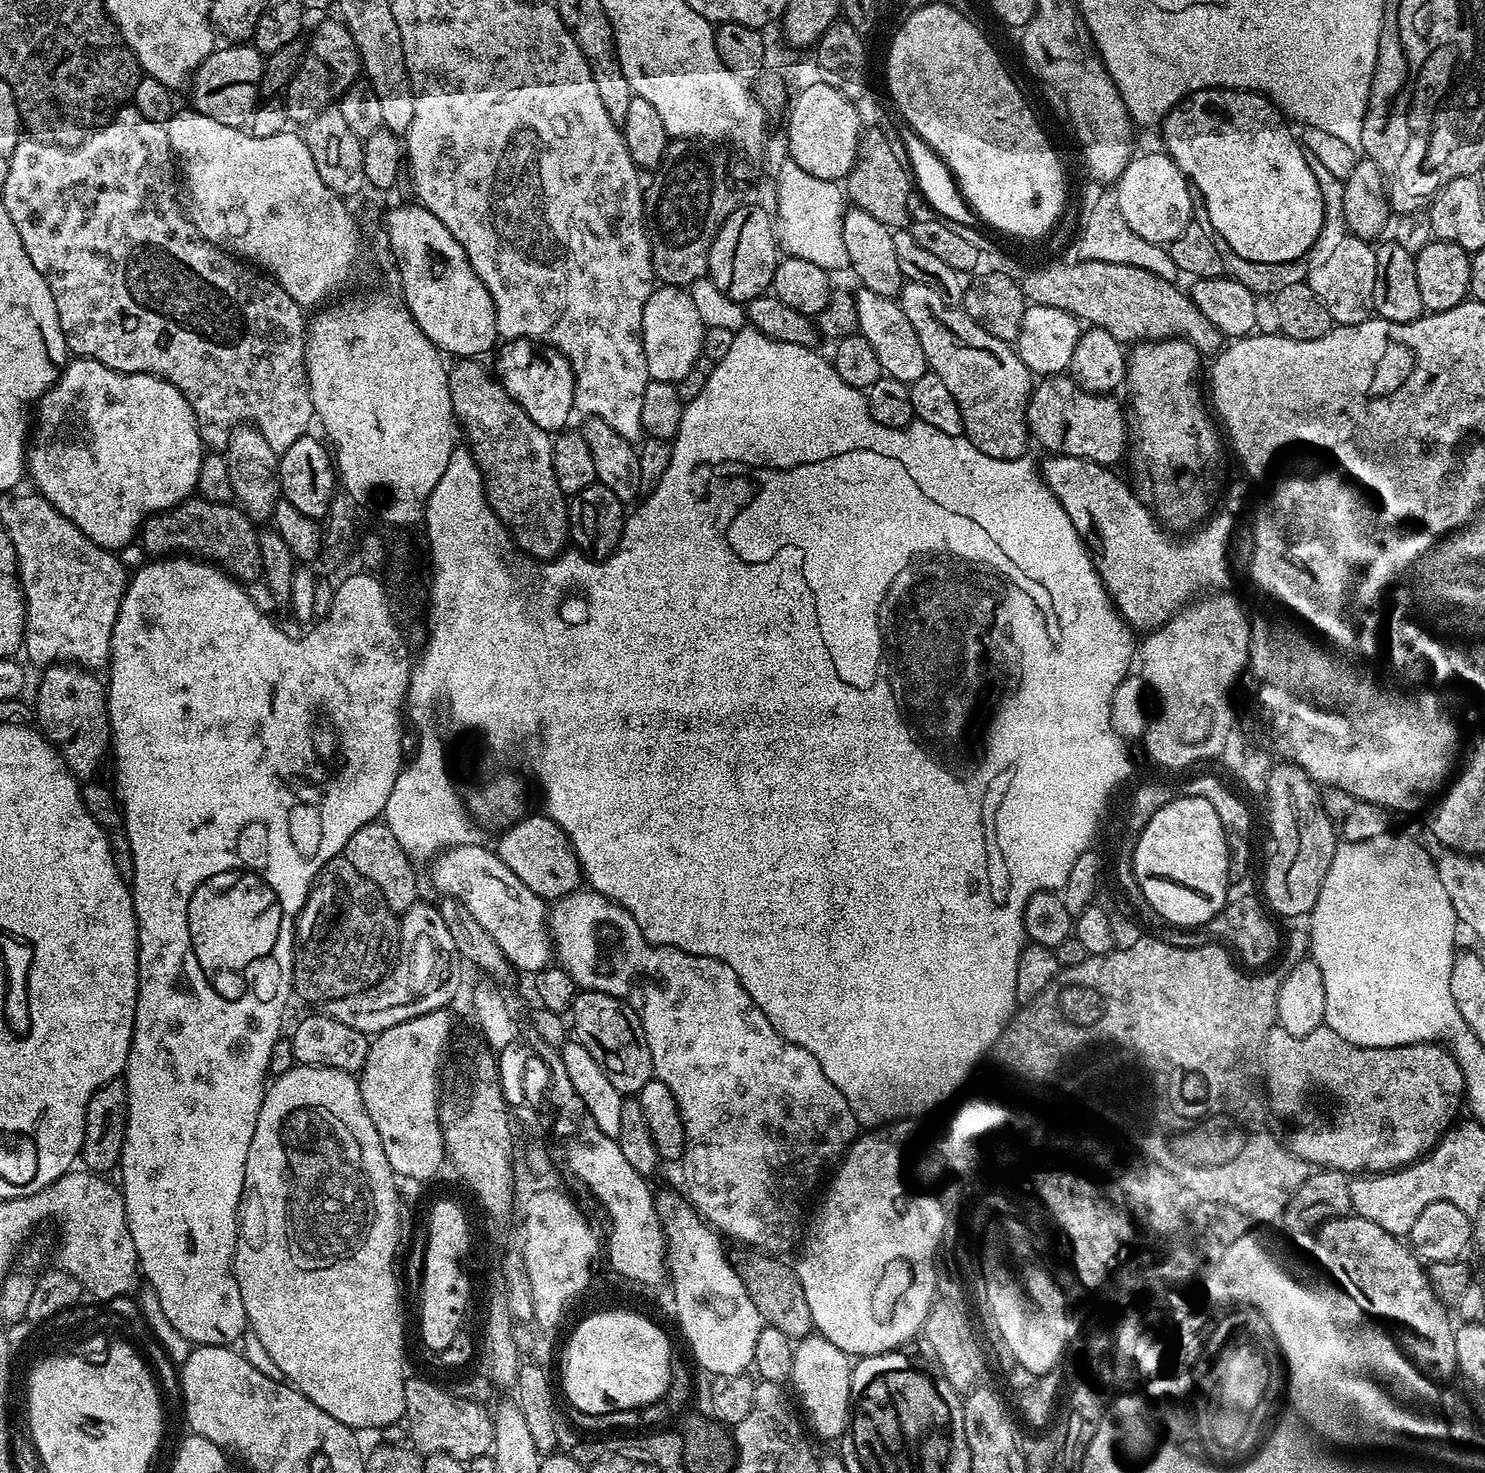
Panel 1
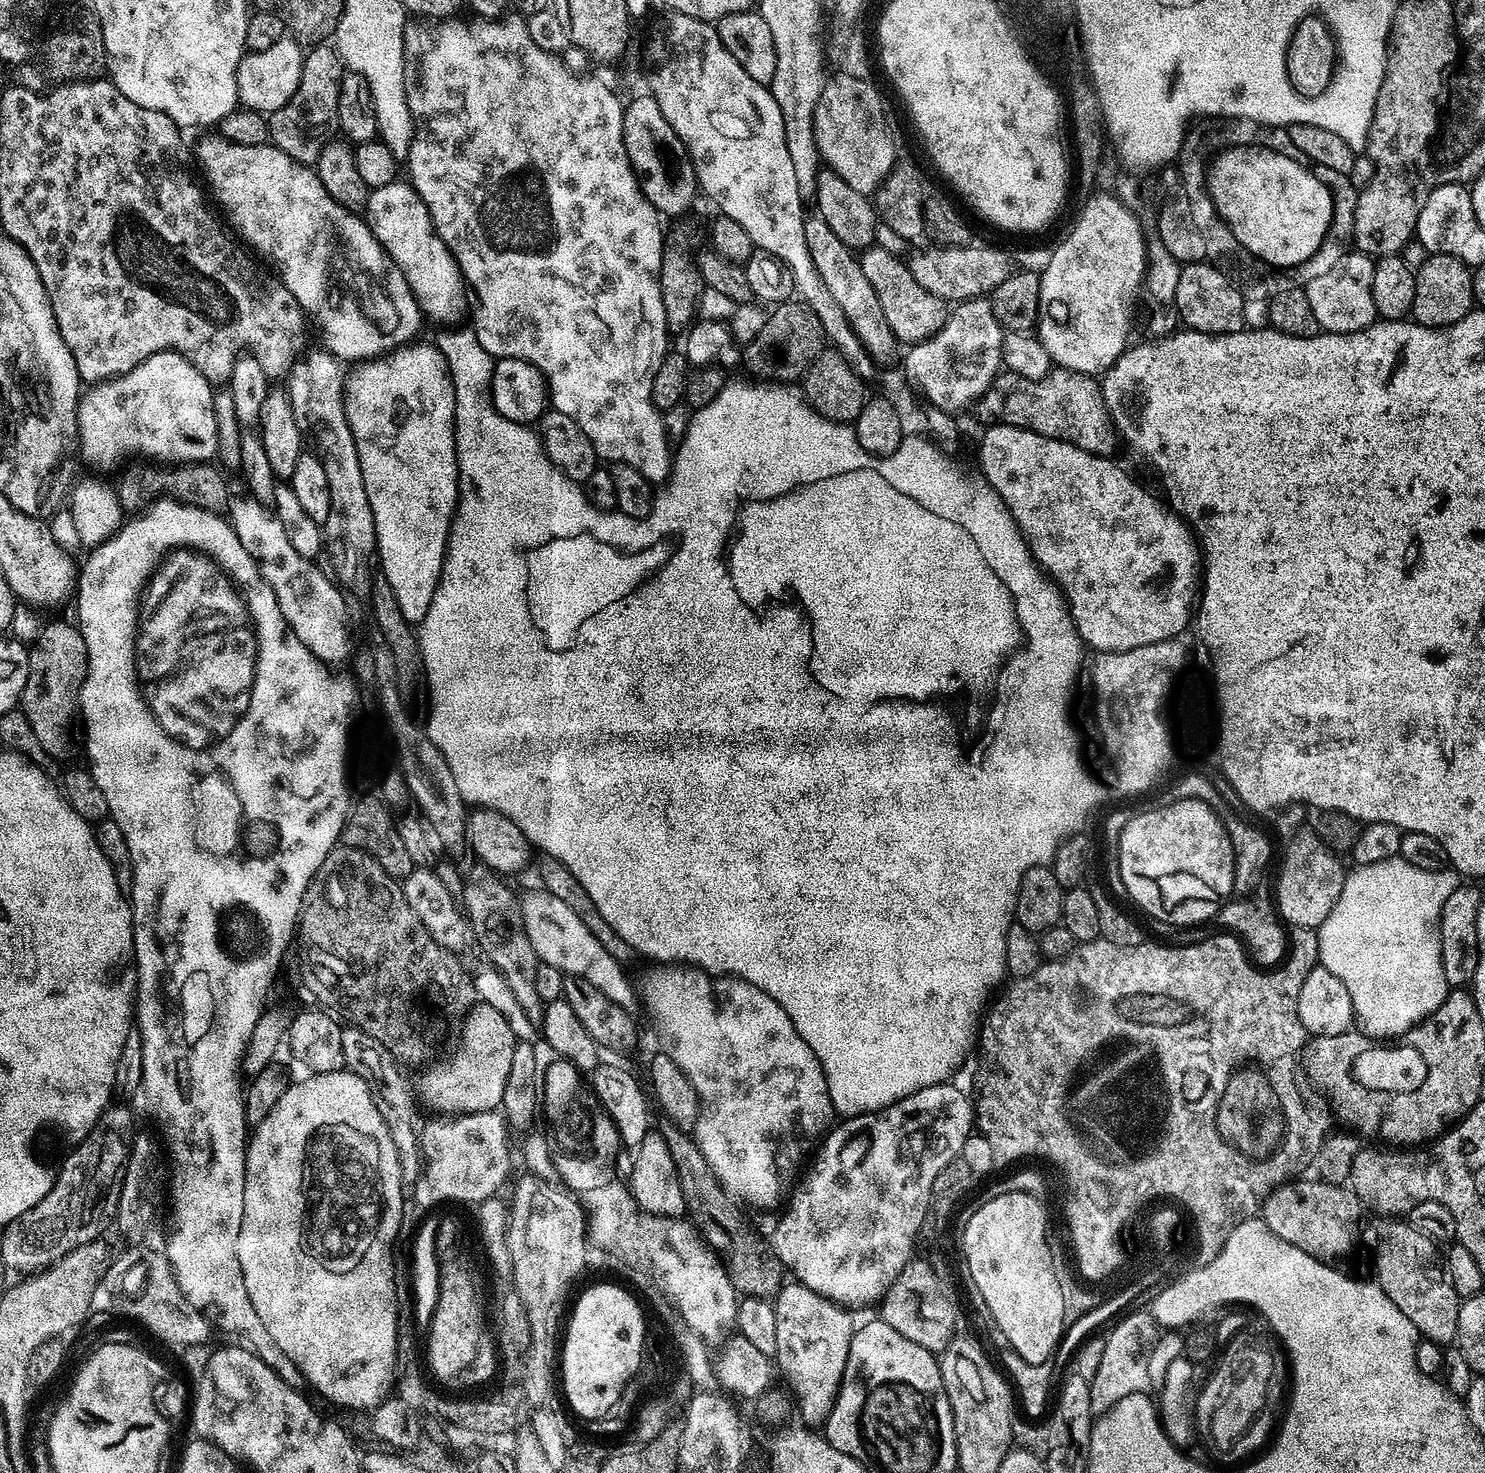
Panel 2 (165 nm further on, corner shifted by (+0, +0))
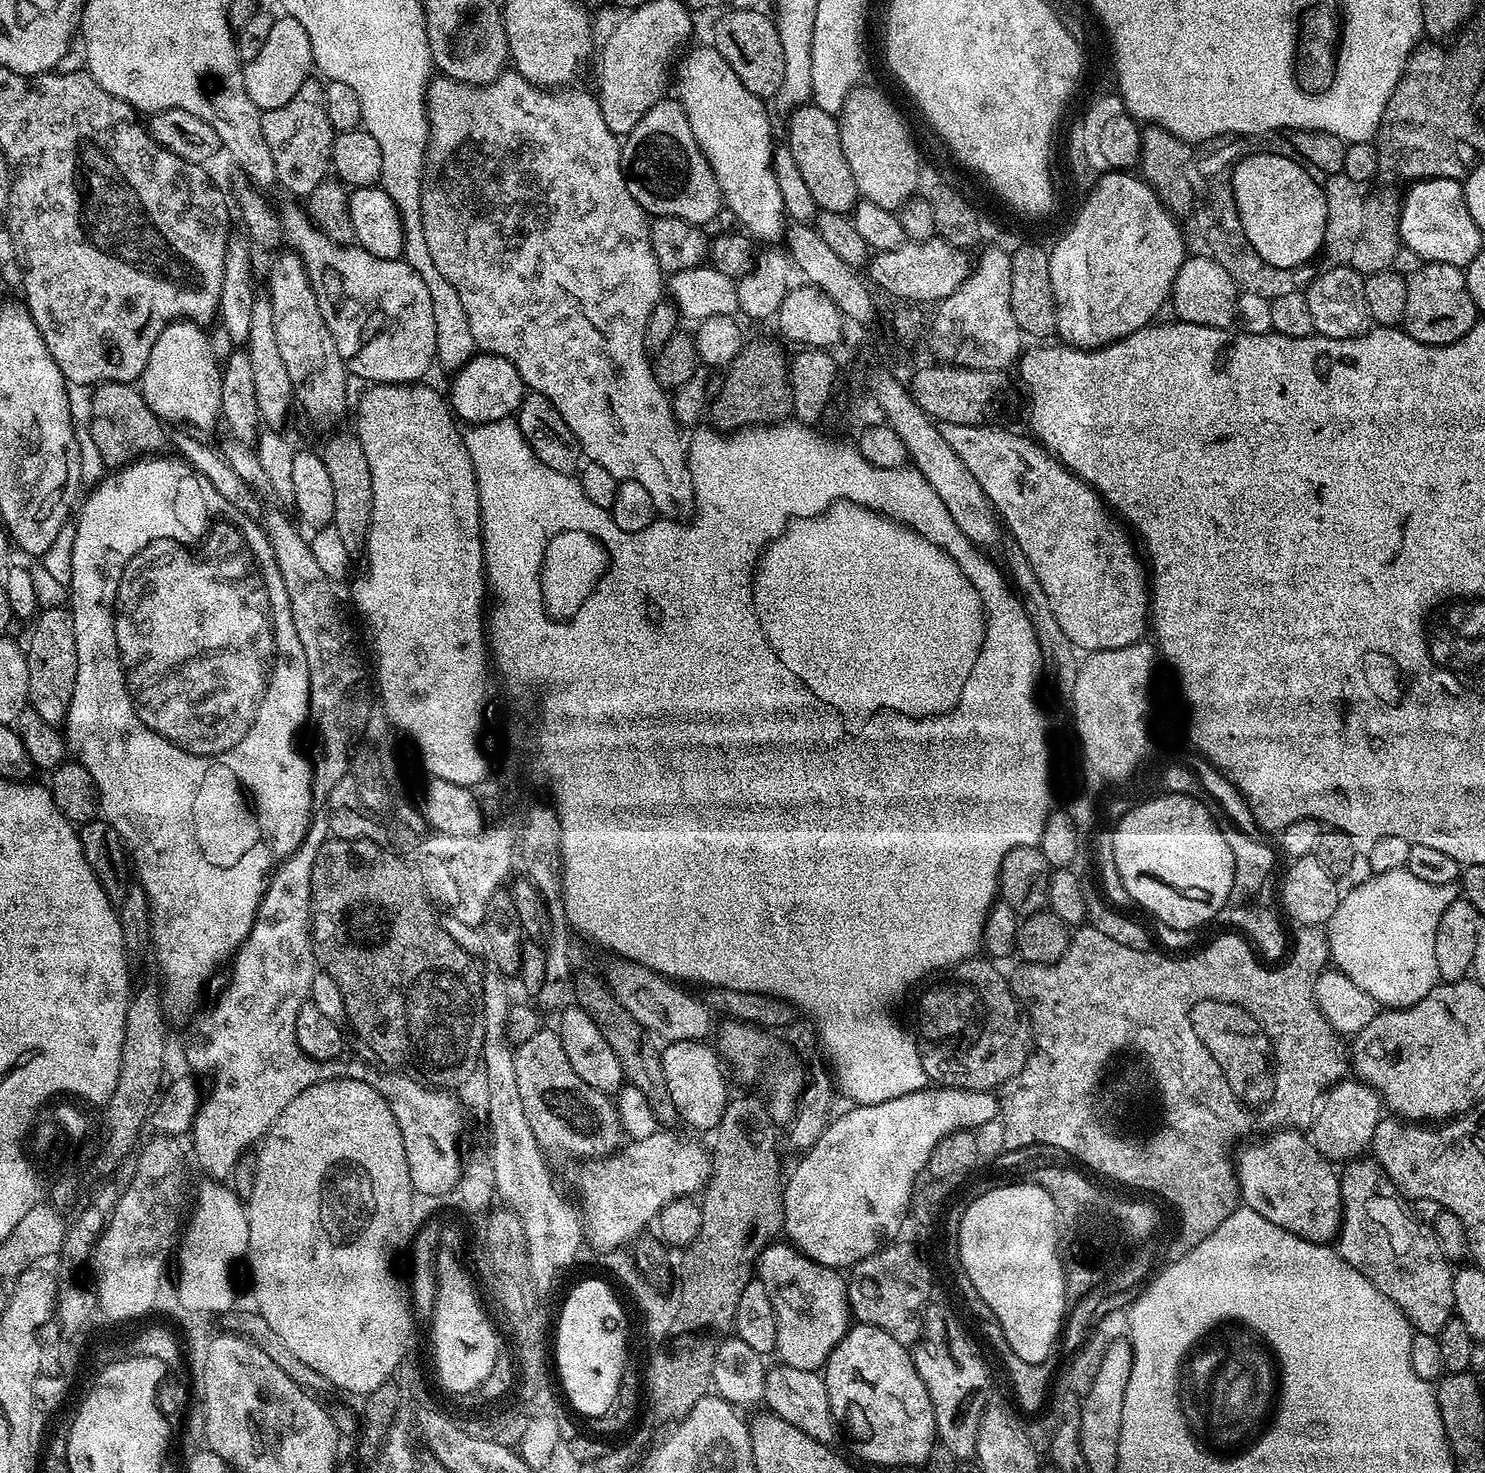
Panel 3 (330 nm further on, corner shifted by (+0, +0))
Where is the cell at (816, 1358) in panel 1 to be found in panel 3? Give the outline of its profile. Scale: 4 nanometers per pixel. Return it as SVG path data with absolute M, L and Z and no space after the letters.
M772 1242L760 1255L758 1279L766 1286L774 1302L778 1338L775 1355L801 1372L823 1369L828 1356L850 1327L848 1286L837 1269L814 1262L787 1242Z

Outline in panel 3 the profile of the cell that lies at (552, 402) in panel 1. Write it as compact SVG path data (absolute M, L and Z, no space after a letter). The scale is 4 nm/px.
M477 354L455 369L450 407L465 425L485 424L515 417L526 395L524 380L510 361L501 356Z

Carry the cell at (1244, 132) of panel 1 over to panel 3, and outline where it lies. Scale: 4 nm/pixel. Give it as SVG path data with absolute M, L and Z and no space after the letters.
M1264 152L1245 155L1231 176L1237 212L1250 246L1270 266L1296 270L1319 248L1325 247L1327 210L1321 181L1316 181L1298 161L1288 156Z

